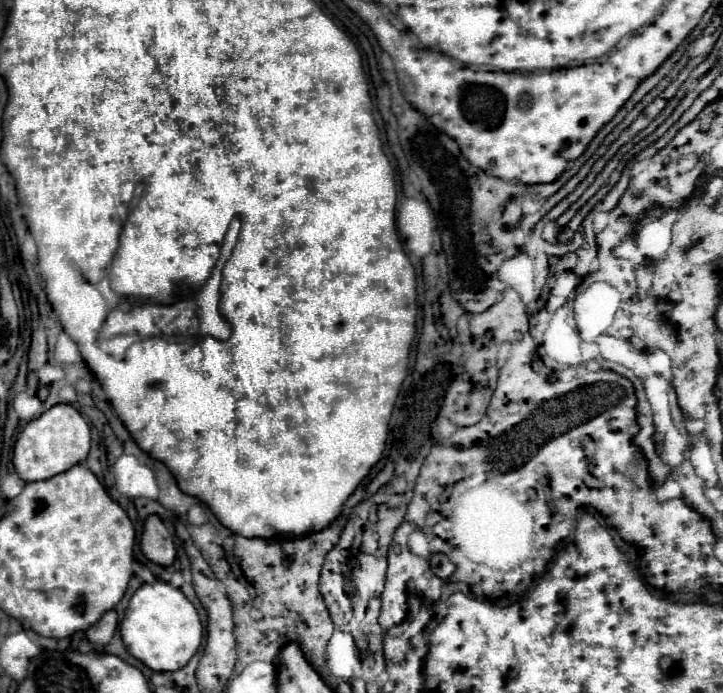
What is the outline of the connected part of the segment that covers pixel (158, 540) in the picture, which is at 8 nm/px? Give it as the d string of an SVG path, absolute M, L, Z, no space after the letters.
M157 515L145 519L145 531L141 537L141 553L163 567L169 567L175 561L175 545L167 527Z

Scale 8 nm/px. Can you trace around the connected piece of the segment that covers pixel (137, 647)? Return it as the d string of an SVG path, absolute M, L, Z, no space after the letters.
M165 581L143 583L129 601L125 617L119 624L127 651L153 671L177 671L189 663L203 639L203 625L193 603Z

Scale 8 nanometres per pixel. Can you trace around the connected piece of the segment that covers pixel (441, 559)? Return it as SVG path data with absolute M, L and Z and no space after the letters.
M433 553L431 555L431 567L433 567L433 571L435 571L435 575L437 577L451 577L451 573L455 571L455 565L449 561L449 557L447 555L443 555L443 553Z

